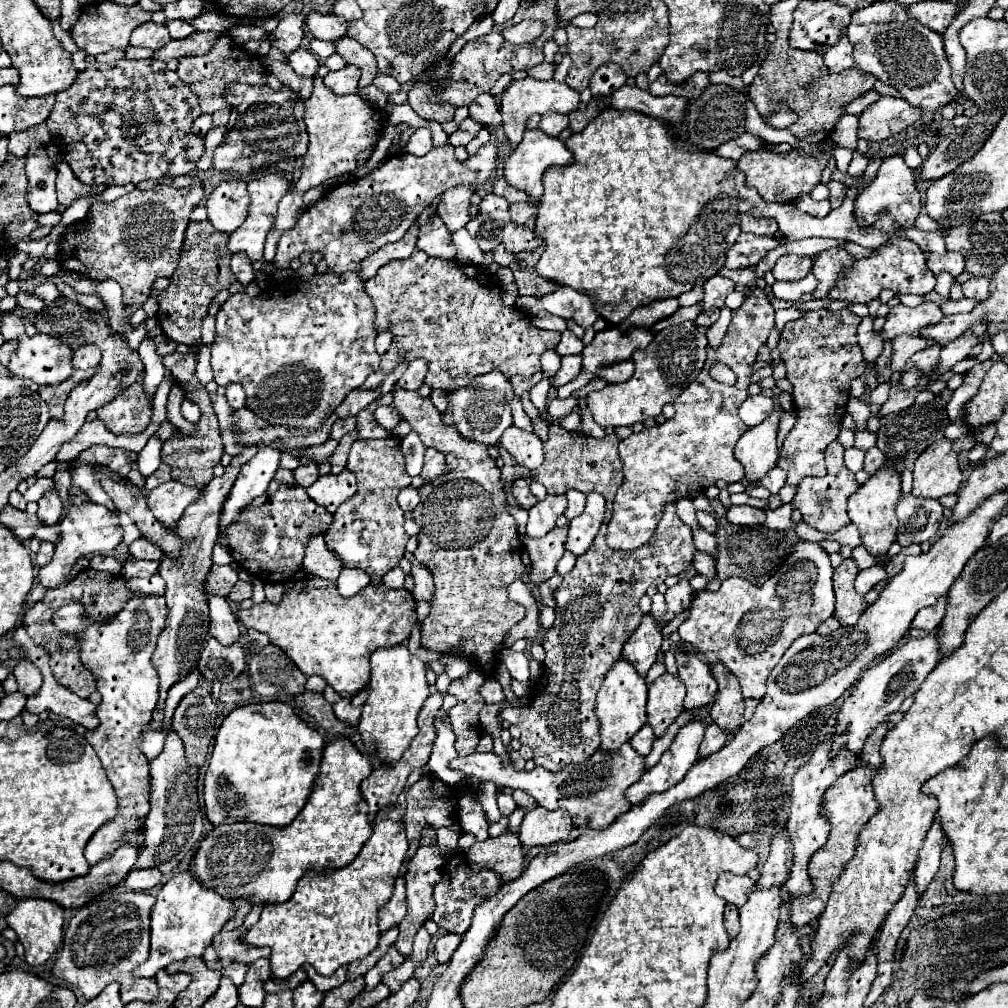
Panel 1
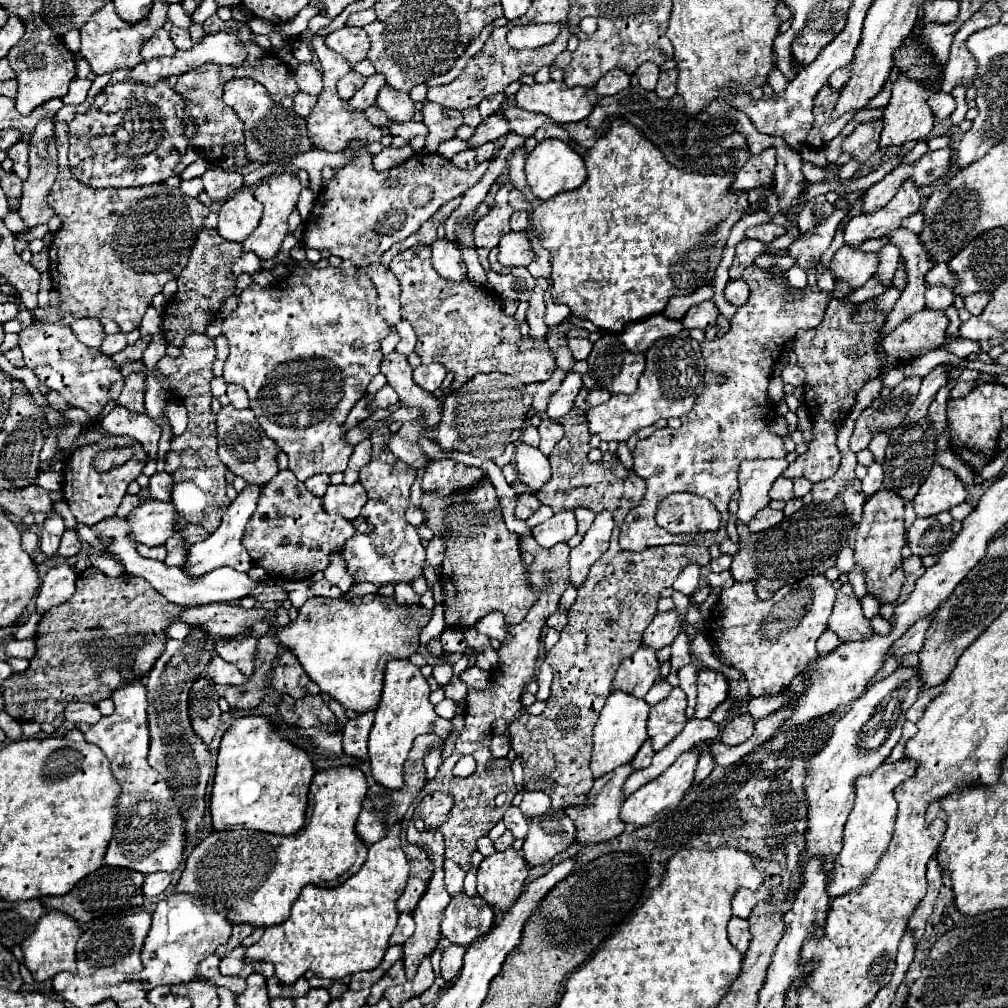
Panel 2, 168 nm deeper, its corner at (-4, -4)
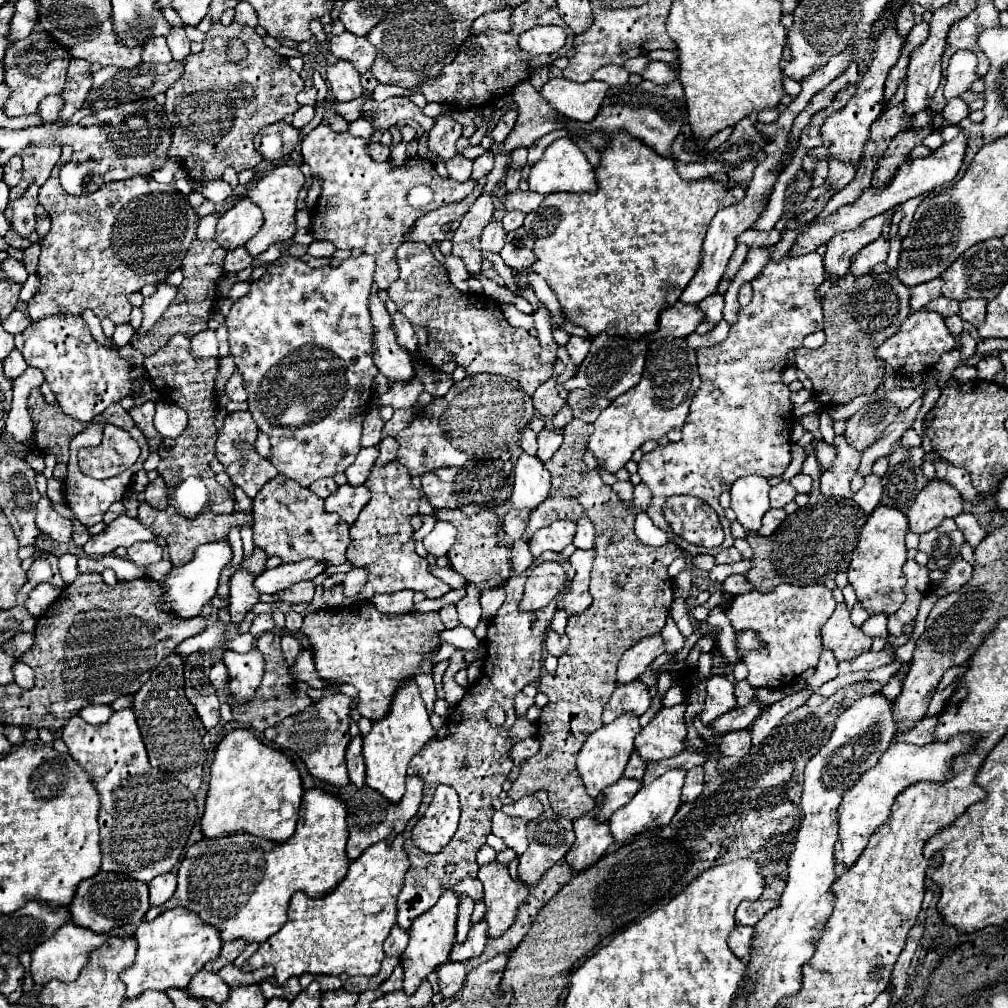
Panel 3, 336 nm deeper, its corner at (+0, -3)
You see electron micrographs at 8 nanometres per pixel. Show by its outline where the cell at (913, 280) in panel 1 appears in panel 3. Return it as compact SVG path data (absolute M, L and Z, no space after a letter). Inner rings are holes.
M939 296L939 298L931 300L925 308L927 308L927 310L931 310L931 312L939 312L939 314L943 314L943 318L953 316L953 314L959 314L959 302L957 302L957 300L943 298L943 296Z

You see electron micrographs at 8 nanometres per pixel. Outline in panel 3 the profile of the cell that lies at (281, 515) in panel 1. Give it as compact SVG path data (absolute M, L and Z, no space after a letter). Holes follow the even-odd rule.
M275 476L253 500L253 542L269 556L279 556L283 562L297 562L303 558L315 558L319 562L343 564L349 546L349 524L339 516L325 512L323 500L309 488Z

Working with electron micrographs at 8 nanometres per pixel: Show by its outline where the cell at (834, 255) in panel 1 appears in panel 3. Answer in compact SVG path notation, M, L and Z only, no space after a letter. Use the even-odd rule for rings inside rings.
M879 238L865 248L859 250L859 254L853 256L851 260L851 274L853 276L863 276L865 272L871 272L879 262L885 262L889 254L889 240Z

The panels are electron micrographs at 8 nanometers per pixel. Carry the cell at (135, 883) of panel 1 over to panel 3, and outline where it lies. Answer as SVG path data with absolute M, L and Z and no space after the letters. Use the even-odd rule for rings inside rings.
M169 872L169 874L161 874L161 876L153 878L153 880L149 882L151 904L153 904L153 906L161 906L161 904L165 904L165 902L173 896L175 888L177 888L177 876L175 876L173 872Z

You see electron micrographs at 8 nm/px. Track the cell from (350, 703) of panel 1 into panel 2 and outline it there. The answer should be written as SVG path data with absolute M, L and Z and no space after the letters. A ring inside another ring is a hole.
M365 711L355 719L349 719L341 733L343 733L343 751L347 755L367 759L367 737L373 725L373 711Z

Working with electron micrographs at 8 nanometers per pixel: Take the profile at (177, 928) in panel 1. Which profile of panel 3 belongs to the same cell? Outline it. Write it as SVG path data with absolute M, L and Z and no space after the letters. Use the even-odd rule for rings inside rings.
M173 908L157 916L153 922L141 922L135 930L137 956L135 962L121 972L125 984L125 998L141 996L145 990L167 990L187 988L189 980L209 962L219 956L223 946L217 928L211 928L189 912L187 908Z

